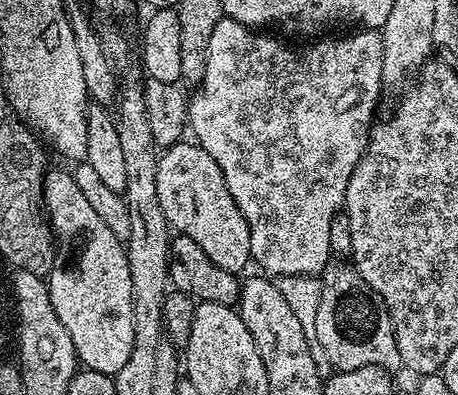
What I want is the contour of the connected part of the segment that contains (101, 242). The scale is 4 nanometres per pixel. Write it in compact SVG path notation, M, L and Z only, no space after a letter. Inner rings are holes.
M57 168L46 171L45 183L43 185L43 207L47 213L49 227L53 233L56 252L53 258L53 267L47 273L47 283L49 285L49 297L51 298L51 306L55 306L55 314L59 317L59 322L63 322L67 334L71 334L71 342L77 351L77 359L86 368L92 371L98 371L100 374L117 376L119 370L123 370L127 358L131 358L131 346L135 346L135 318L133 317L133 307L131 306L131 266L127 262L127 254L125 253L125 245L119 238L115 238L115 234L111 234L111 229L99 219L99 214L95 214L94 208L87 203L87 197L84 196L83 190L79 190L79 186L75 186L75 178L72 171Z

